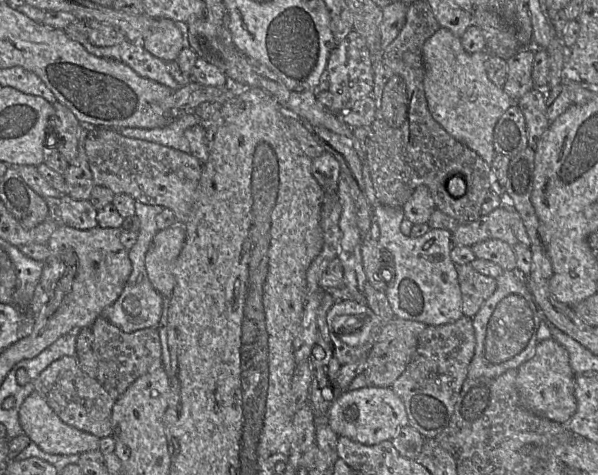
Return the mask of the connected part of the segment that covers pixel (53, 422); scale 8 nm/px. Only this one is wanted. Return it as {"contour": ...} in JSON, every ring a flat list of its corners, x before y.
{"contour":[[36,390,21,404,19,421,23,432,46,453,55,455,80,455,85,452,99,450,100,438,63,422]]}

